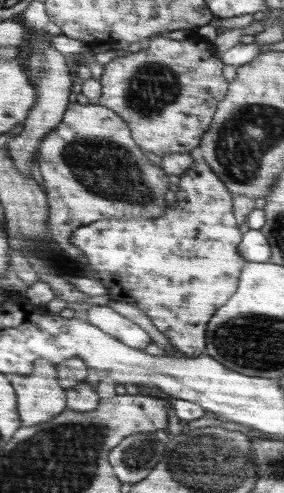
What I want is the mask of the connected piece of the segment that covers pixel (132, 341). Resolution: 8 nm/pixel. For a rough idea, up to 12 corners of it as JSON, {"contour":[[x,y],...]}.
{"contour":[[91,307],[91,325],[131,348],[154,343],[145,329],[111,307]]}

